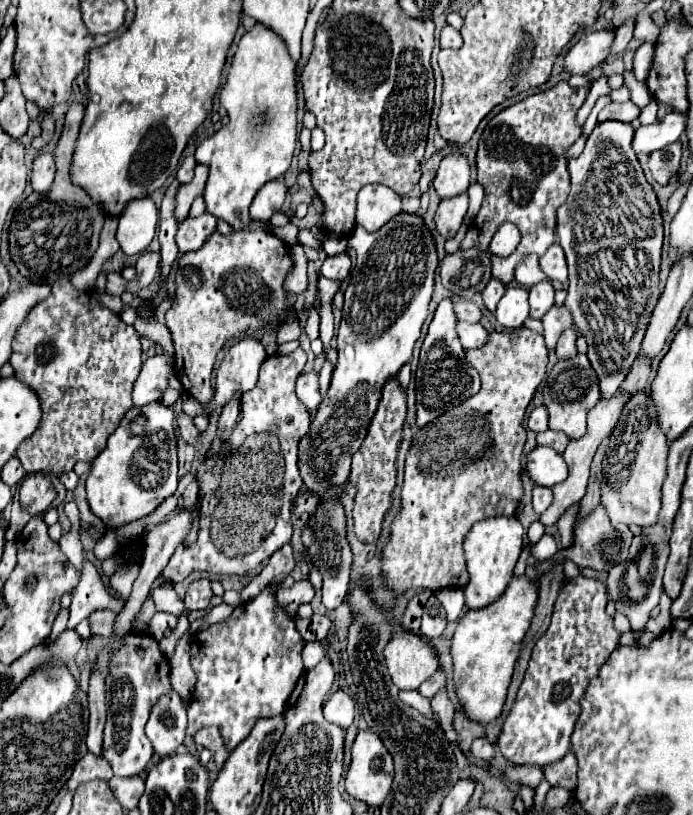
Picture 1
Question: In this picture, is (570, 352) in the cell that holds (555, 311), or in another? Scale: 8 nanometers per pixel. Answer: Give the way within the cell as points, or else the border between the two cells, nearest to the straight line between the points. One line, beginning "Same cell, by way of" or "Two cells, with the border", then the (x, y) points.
Two cells, with the border (555, 351), (557, 341), (559, 340), (559, 337), (564, 333), (564, 330), (568, 330), (568, 328), (574, 328)

